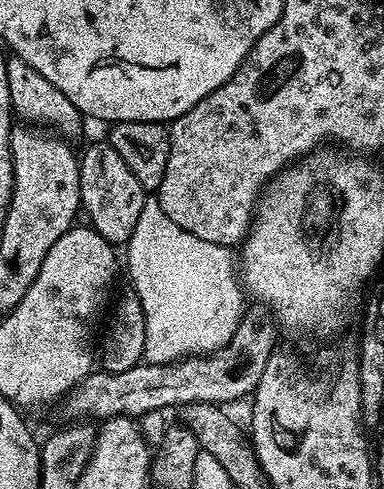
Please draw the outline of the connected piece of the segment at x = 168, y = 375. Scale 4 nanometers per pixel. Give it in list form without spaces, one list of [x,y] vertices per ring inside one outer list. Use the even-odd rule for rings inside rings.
[[[257,304],[250,305],[245,311],[235,336],[231,336],[229,343],[219,348],[214,354],[179,358],[175,362],[145,362],[127,368],[127,372],[114,374],[108,374],[106,370],[100,368],[94,369],[78,386],[73,387],[65,395],[63,405],[66,412],[70,414],[70,419],[104,420],[113,418],[117,414],[138,416],[137,414],[149,414],[152,410],[165,410],[168,406],[180,408],[191,402],[226,404],[225,402],[233,402],[236,398],[248,399],[263,376],[263,368],[267,368],[267,360],[278,349],[277,330],[279,331],[279,323],[268,309]]]

